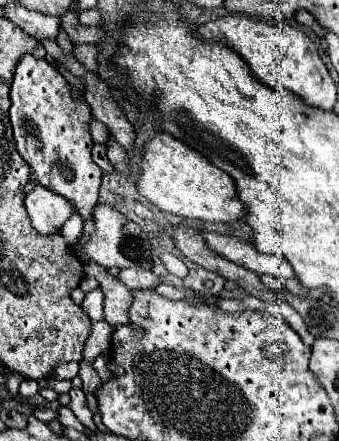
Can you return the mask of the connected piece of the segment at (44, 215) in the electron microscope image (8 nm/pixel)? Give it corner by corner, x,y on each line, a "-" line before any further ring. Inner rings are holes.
37,184
31,194
27,194
25,206
33,222
33,228
43,236
47,236
49,216
71,216
75,212
73,206
65,198
43,188
41,184

